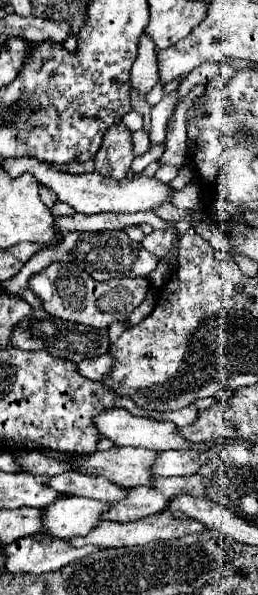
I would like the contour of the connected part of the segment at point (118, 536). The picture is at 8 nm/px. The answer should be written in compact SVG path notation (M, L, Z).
M161 511L153 517L145 517L145 519L137 519L137 521L127 521L127 523L113 523L113 521L101 521L99 525L95 525L85 537L69 537L67 541L73 547L83 547L83 545L95 545L95 547L133 547L133 545L147 545L151 541L169 541L169 539L177 539L189 533L201 533L205 527L191 519L185 517L183 513L171 513L171 511Z

